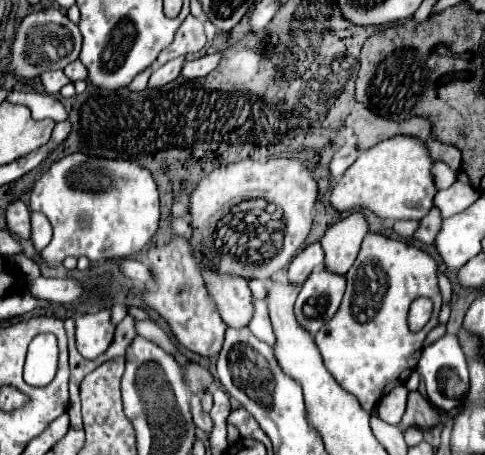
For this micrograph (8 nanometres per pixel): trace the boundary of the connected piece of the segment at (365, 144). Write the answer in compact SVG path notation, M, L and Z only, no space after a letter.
M358 104L354 108L354 112L346 118L344 126L352 128L352 132L356 136L358 150L366 150L386 138L398 136L398 134L402 134L400 130L404 128L398 122L380 120L380 116L376 116L374 112L368 112L368 108L364 108L362 104Z

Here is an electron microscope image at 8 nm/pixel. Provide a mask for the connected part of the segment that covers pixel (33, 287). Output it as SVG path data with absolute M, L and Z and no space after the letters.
M40 276L30 284L30 292L34 298L48 304L72 304L76 298L82 296L84 286L70 278L54 280L54 278Z

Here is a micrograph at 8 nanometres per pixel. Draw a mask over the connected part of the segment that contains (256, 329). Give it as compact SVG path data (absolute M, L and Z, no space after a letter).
M254 300L256 304L256 316L252 318L252 324L248 326L252 330L252 334L256 338L260 338L262 342L274 346L274 330L272 330L272 324L270 324L270 316L268 316L268 308L266 308L266 302L264 300Z

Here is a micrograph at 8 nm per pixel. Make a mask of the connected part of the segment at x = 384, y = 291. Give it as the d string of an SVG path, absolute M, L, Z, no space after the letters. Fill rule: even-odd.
M366 234L354 266L346 274L346 282L338 312L314 334L314 342L334 380L346 392L354 394L362 408L370 412L394 386L406 384L420 360L426 334L438 324L438 312L442 306L438 272L430 254L402 240L392 240L382 234ZM420 296L434 302L434 312L422 330L410 332L408 310Z

